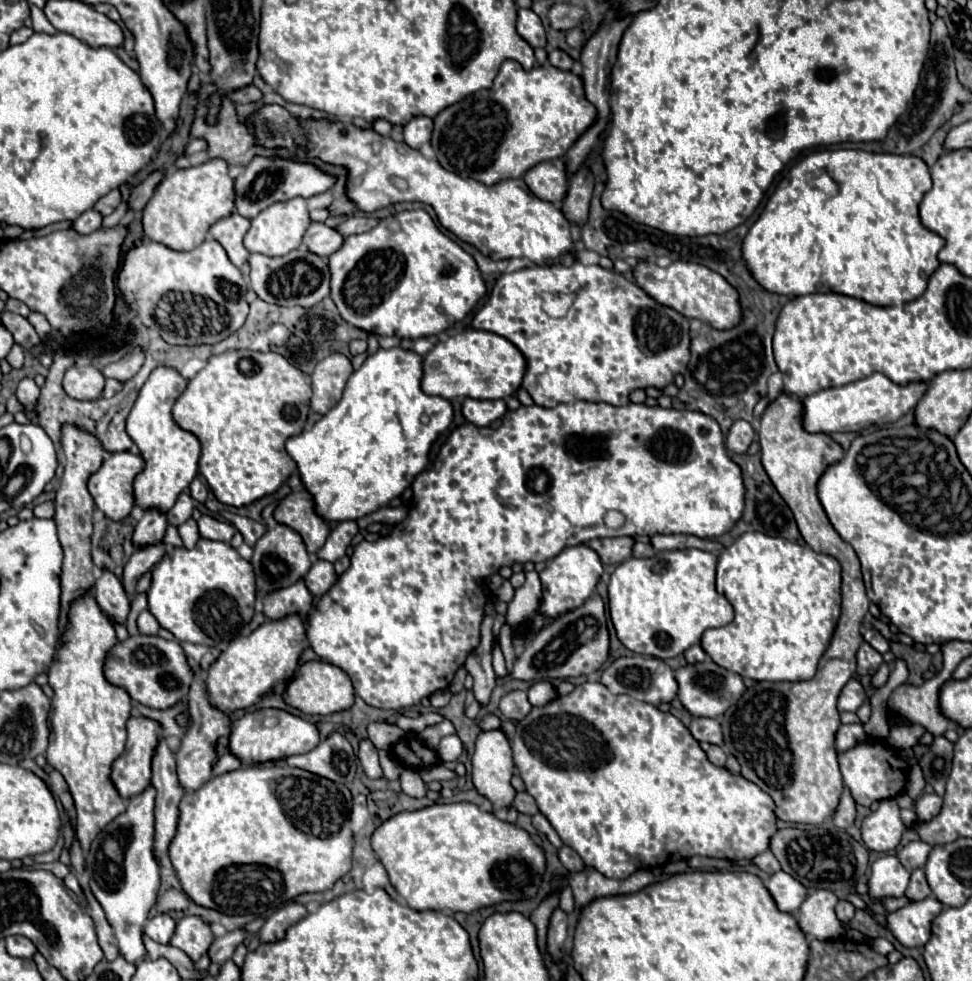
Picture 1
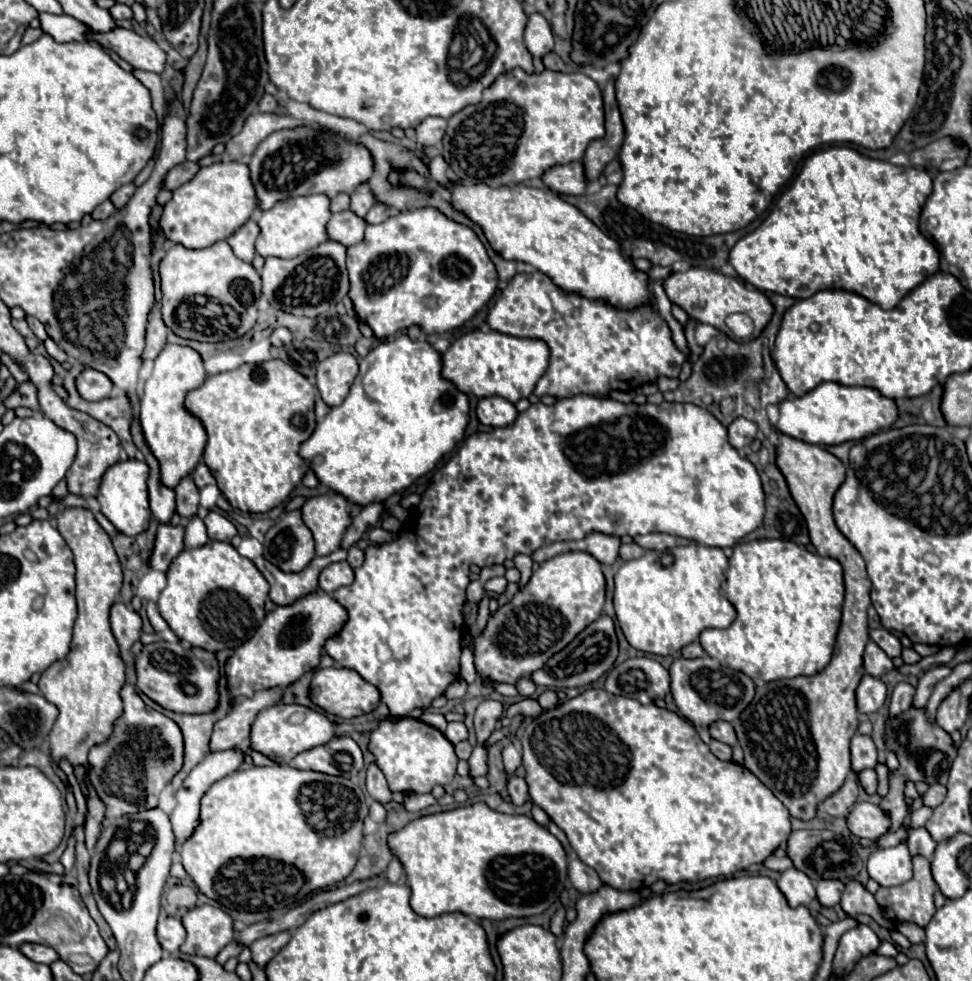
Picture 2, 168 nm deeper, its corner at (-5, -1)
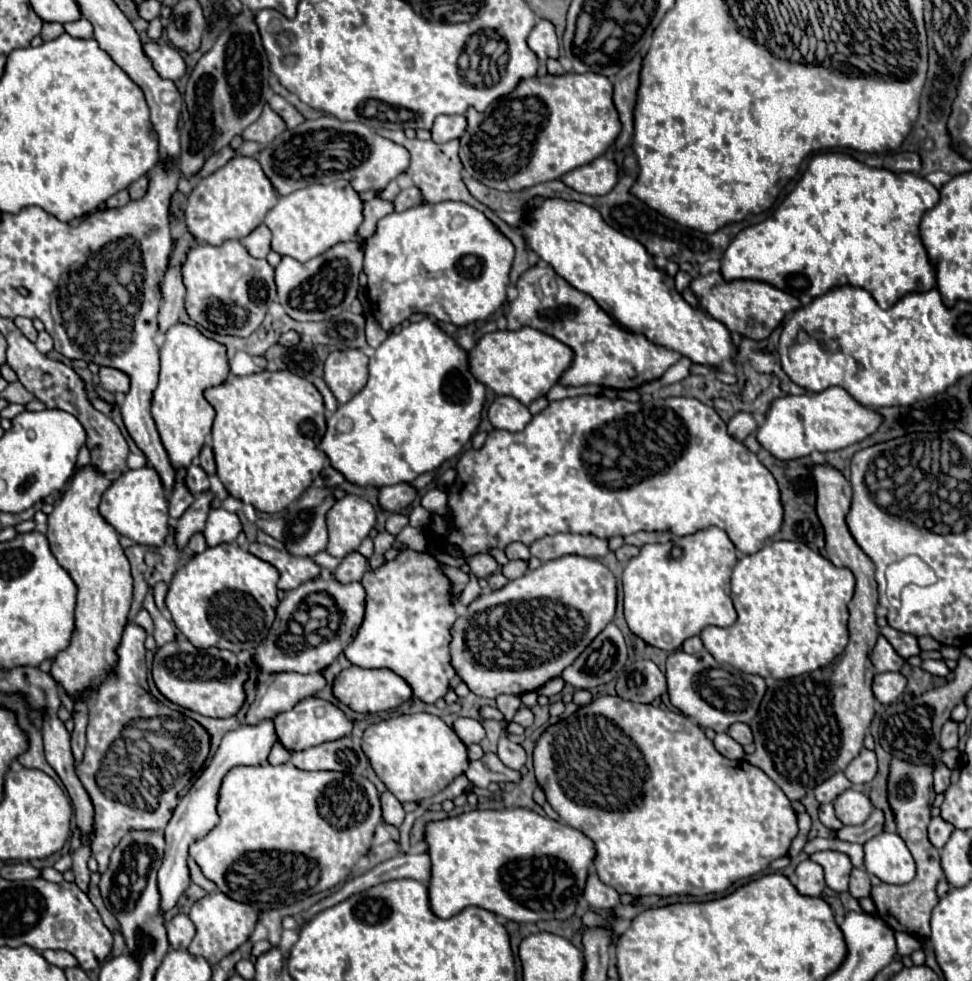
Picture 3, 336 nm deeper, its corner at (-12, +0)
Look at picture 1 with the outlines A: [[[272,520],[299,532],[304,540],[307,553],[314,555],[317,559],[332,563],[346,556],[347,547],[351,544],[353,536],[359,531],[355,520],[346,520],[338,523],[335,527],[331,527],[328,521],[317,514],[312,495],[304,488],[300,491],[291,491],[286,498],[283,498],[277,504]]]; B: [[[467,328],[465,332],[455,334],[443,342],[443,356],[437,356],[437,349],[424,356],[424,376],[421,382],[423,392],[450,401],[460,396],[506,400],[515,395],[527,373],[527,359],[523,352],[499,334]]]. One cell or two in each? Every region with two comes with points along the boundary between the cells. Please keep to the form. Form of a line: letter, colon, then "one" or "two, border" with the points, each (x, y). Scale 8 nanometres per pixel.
A: two, border (332, 527), (324, 544), (313, 554)
B: one

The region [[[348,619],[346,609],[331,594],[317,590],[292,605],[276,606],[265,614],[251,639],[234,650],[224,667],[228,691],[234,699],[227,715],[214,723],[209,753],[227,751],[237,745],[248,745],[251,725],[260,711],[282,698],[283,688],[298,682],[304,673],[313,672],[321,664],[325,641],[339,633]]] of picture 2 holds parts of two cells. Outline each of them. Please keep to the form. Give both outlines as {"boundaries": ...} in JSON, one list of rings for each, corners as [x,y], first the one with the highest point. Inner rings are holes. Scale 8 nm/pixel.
{"boundaries":[[[[321,590],[297,599],[292,605],[276,606],[265,614],[255,635],[237,647],[226,661],[224,671],[232,698],[249,698],[259,691],[287,688],[304,673],[312,673],[320,667],[325,641],[339,633],[346,619],[346,609],[331,594]]],[[[283,688],[259,691],[249,698],[234,699],[227,715],[214,723],[209,753],[227,751],[237,745],[248,745],[251,725],[260,711],[282,698]]]]}

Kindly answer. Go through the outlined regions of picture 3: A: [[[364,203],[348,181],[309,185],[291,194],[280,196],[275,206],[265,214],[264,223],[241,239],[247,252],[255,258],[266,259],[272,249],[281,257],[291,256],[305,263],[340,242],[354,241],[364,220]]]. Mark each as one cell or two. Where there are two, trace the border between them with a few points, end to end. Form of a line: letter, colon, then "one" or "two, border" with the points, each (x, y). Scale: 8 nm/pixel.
A: two, border (263, 223), (271, 232), (270, 246), (272, 248)

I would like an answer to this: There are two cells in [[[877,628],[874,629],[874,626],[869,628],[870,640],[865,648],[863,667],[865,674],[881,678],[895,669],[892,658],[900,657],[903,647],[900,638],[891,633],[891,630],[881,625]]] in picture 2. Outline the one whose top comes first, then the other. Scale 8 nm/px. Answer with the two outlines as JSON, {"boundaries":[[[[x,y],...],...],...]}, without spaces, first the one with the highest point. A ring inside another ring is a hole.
{"boundaries":[[[[878,625],[877,628],[874,629],[874,626],[869,628],[870,640],[874,641],[880,649],[883,649],[888,657],[900,657],[903,648],[900,638],[896,637],[894,633],[891,633],[891,630],[884,628],[884,626]]],[[[868,640],[863,656],[863,667],[865,674],[872,677],[881,678],[884,674],[892,672],[895,669],[893,659],[884,653],[876,643]]]]}

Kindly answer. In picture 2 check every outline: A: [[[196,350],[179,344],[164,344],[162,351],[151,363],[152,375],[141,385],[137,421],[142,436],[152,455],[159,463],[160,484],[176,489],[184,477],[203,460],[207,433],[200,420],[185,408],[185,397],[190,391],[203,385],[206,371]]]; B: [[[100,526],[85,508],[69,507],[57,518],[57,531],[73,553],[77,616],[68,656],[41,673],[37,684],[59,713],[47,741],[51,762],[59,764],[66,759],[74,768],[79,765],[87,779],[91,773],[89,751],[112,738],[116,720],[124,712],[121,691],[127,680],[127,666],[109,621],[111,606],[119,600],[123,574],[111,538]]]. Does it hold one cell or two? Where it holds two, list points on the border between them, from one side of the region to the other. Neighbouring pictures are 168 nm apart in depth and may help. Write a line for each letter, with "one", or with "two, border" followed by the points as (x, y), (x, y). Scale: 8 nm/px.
A: one
B: one

